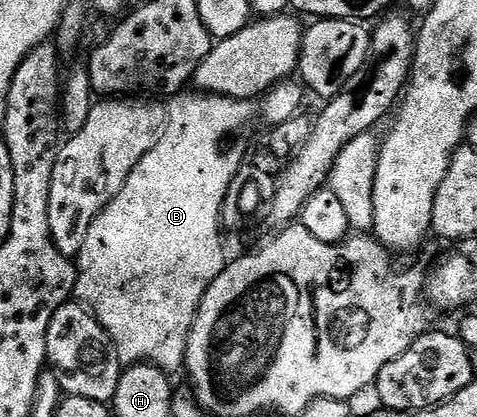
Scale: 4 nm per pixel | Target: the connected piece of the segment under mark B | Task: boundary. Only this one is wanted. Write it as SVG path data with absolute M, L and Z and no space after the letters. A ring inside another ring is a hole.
M181 92L167 103L167 122L164 130L160 134L160 139L146 152L137 162L137 166L129 174L125 186L108 204L97 218L90 224L89 231L86 232L85 243L82 244L78 255L78 273L76 275L75 297L89 308L92 314L100 322L102 328L113 341L114 348L117 349L118 360L124 368L134 366L138 362L150 362L160 370L175 372L185 369L184 357L188 347L188 337L192 331L192 325L196 319L196 310L200 307L200 302L206 296L210 284L223 272L226 265L224 258L224 238L220 235L222 231L222 215L224 212L224 201L228 195L230 184L235 180L237 174L242 169L240 154L236 150L224 150L224 141L231 134L239 132L243 126L248 126L252 122L252 117L257 117L256 110L251 101L242 98L228 98L225 94L210 94L207 92L195 92L188 94Z

